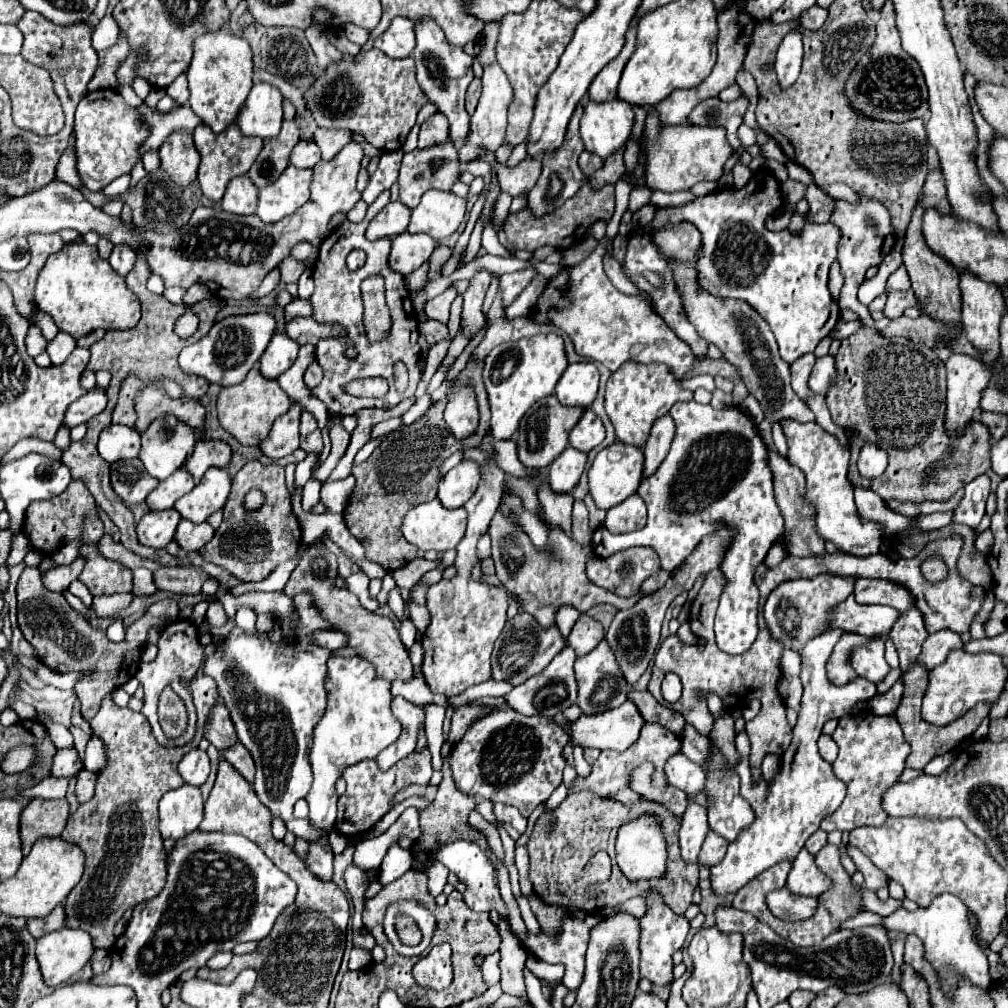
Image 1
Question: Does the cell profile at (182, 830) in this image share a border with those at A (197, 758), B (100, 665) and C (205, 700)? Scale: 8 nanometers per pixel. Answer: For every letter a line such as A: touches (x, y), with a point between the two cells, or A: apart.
A: touches (192, 784)
B: apart
C: touches (158, 808)

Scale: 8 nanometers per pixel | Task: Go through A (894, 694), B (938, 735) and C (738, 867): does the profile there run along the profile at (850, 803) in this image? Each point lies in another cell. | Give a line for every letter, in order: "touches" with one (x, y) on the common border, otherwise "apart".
A: touches (878, 714)
B: touches (904, 737)
C: touches (844, 796)

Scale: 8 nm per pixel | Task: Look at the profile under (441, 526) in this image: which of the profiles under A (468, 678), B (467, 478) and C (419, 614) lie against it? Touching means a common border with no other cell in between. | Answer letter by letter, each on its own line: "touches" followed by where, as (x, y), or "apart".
A: touches (466, 526)
B: touches (447, 508)
C: apart

